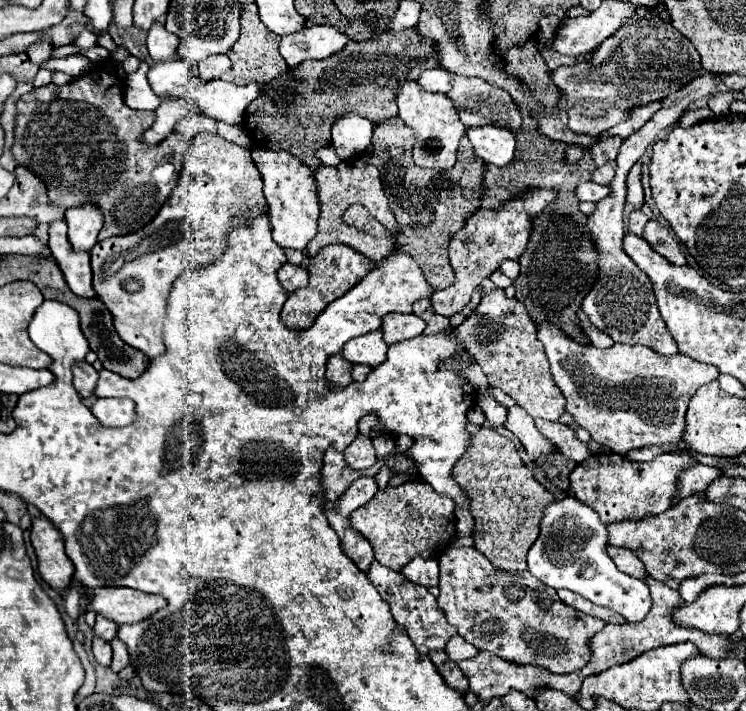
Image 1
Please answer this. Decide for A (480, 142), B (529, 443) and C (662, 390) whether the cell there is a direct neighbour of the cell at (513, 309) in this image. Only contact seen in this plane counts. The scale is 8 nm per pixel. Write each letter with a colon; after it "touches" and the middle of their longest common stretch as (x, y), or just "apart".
A: touches (525, 308)
B: touches (525, 410)
C: touches (549, 366)

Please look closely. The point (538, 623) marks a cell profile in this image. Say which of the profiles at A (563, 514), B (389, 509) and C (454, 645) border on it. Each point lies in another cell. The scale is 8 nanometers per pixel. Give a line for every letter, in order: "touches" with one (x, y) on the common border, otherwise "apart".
A: touches (541, 581)
B: touches (443, 551)
C: touches (467, 641)

